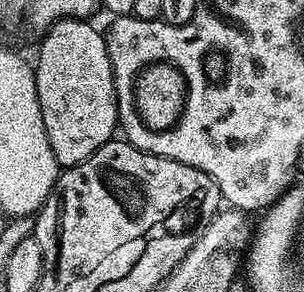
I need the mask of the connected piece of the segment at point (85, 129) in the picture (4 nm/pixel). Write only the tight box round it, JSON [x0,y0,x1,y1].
[33,18,119,167]

